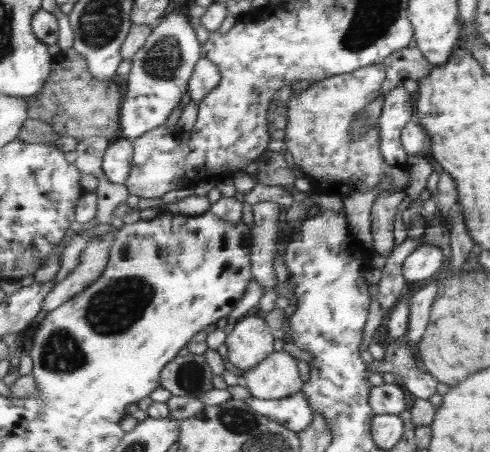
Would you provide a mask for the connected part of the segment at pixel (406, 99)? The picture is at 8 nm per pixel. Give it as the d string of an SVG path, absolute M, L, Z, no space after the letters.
M398 84L386 96L378 120L381 132L381 153L390 166L398 167L406 164L409 153L400 144L400 130L405 129L410 116L414 112L412 98L404 86Z

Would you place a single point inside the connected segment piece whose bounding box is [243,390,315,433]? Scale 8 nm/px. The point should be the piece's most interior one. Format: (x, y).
(293, 412)

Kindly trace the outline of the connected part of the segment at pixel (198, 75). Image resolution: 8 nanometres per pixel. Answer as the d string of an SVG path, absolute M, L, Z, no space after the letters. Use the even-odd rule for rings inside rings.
M203 58L196 67L196 72L190 83L190 94L192 100L198 106L204 102L206 96L214 89L220 86L223 79L223 72L218 63L212 61L211 58Z

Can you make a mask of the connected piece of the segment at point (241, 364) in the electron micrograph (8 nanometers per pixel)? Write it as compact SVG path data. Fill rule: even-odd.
M264 316L243 317L227 339L230 364L242 371L253 369L272 354L272 334L266 328Z

